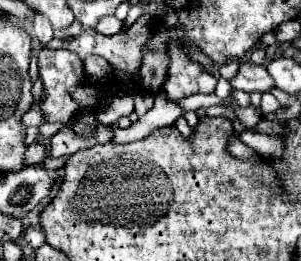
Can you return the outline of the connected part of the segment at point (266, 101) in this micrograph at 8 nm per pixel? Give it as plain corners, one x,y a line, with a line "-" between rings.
264,93
262,95
260,108
263,115
268,115
269,113
277,111
280,108
280,104
271,93

